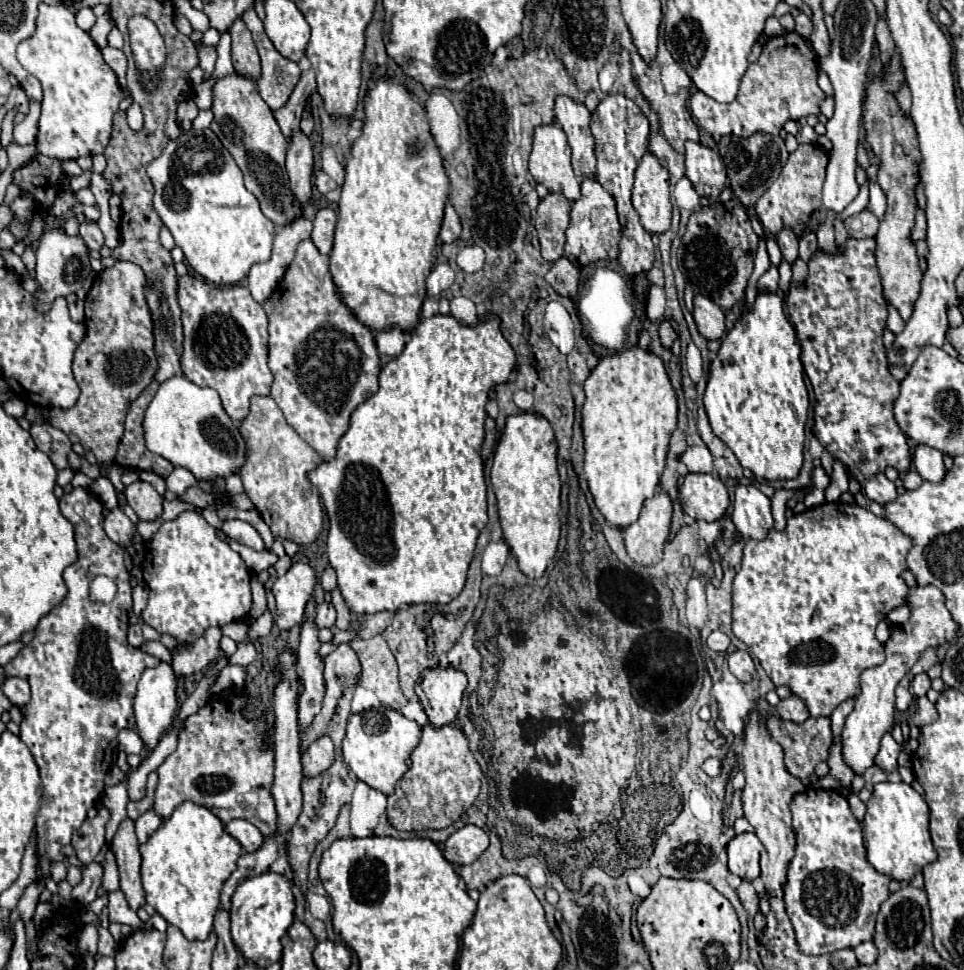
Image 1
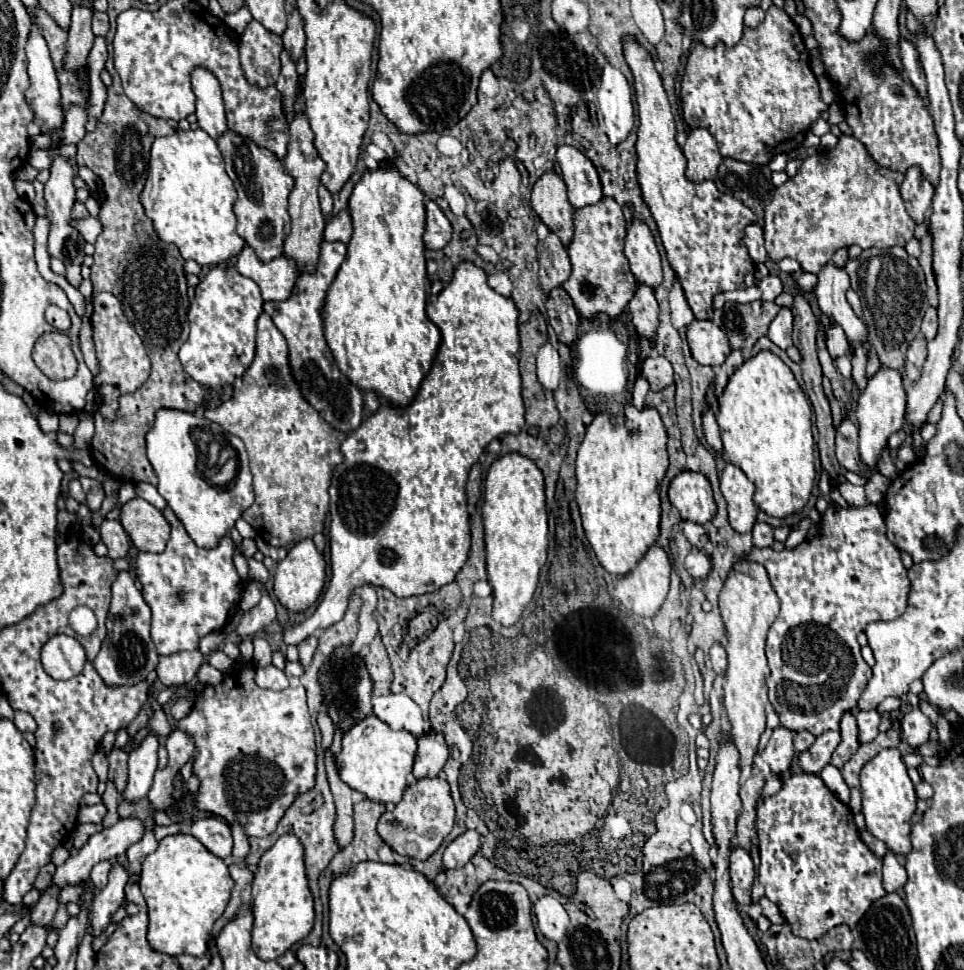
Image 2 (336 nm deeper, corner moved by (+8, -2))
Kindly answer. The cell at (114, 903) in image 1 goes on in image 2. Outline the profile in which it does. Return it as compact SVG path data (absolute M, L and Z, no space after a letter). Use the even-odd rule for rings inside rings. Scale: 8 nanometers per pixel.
M105 861L105 863L97 863L97 865L93 867L93 871L91 871L91 881L93 881L93 885L95 885L97 891L101 891L101 889L105 887L105 883L107 883L107 873L109 873L109 869L111 869L111 863L113 863L113 861Z

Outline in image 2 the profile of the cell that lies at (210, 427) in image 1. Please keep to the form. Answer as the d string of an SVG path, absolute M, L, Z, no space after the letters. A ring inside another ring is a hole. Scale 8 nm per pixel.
M157 409L153 427L147 433L147 457L159 477L159 493L199 547L215 547L253 503L253 475L243 441L235 435L225 439L221 425L209 421L203 409L193 413Z

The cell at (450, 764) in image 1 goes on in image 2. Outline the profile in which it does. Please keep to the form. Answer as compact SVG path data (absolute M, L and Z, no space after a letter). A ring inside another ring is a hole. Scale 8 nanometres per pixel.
M421 777L411 783L403 799L395 805L393 811L385 811L377 823L377 833L381 839L399 855L413 859L427 859L433 851L439 849L443 839L451 833L455 825L455 803L451 797L449 783L441 777Z

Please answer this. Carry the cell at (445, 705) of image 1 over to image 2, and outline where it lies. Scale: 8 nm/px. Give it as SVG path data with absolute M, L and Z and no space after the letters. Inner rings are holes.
M429 731L425 735L419 737L419 749L415 755L415 765L413 765L413 775L421 777L421 775L437 775L447 757L449 757L449 749L445 745L443 733L439 731Z

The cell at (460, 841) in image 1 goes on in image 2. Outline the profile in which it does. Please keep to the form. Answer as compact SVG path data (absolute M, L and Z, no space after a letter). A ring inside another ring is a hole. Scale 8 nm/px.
M465 831L457 839L453 839L443 851L443 867L457 869L463 867L481 847L481 835L477 831Z

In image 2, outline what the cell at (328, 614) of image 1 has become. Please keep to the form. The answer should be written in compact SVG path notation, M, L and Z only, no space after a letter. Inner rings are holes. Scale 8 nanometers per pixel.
M309 635L305 641L299 643L299 661L303 663L305 669L309 667L315 649L317 649L317 637L315 637L315 635Z

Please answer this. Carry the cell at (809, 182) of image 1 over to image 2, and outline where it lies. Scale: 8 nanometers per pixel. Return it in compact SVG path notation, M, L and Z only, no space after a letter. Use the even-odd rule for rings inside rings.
M841 135L835 149L823 149L807 157L795 177L775 189L773 201L765 207L765 249L769 257L775 263L791 257L799 261L803 271L817 273L833 257L833 253L845 245L859 245L863 249L889 249L895 245L905 247L905 243L913 239L915 221L909 217L899 195L901 179L903 175L899 171L891 171L875 163L863 143L853 135Z

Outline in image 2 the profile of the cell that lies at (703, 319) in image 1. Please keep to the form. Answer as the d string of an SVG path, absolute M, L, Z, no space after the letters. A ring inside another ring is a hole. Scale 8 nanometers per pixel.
M693 319L687 327L687 341L695 361L703 365L717 367L731 353L731 345L727 335L713 321Z

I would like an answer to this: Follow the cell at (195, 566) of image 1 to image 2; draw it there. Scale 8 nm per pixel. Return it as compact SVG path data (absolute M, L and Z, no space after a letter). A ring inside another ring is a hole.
M165 507L163 515L171 525L167 549L163 553L139 551L135 575L143 585L143 599L153 613L151 639L157 653L173 655L177 651L195 651L201 637L227 623L233 607L241 599L241 579L233 565L233 541L229 535L225 535L217 547L201 549L193 543L171 507Z

